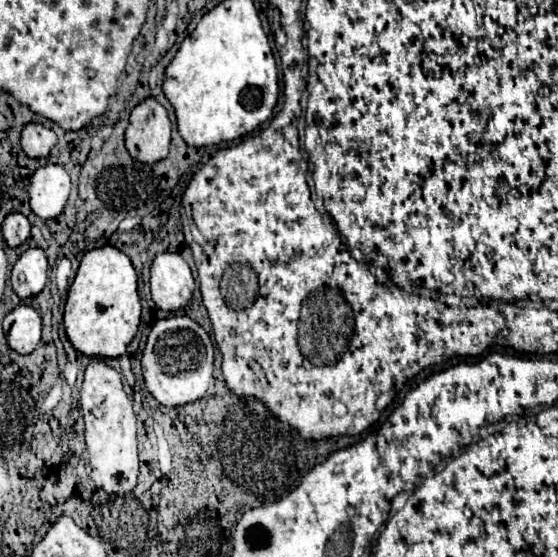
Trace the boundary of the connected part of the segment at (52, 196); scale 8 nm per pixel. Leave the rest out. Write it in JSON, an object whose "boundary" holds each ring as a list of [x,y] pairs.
{"boundary":[[[44,165],[32,175],[30,207],[40,219],[54,219],[62,213],[70,195],[70,175],[60,165]]]}

